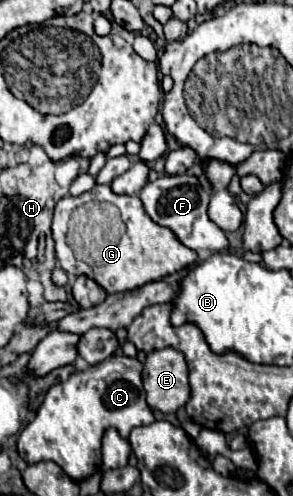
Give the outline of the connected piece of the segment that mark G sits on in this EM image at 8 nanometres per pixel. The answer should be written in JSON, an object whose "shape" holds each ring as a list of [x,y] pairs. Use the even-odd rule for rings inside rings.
{"shape":[[[98,183],[86,195],[68,195],[58,201],[52,221],[52,237],[60,267],[72,277],[92,277],[110,295],[158,281],[164,275],[190,267],[198,257],[196,251],[182,247],[170,229],[154,223],[146,215],[138,197],[116,195],[110,187]]]}

